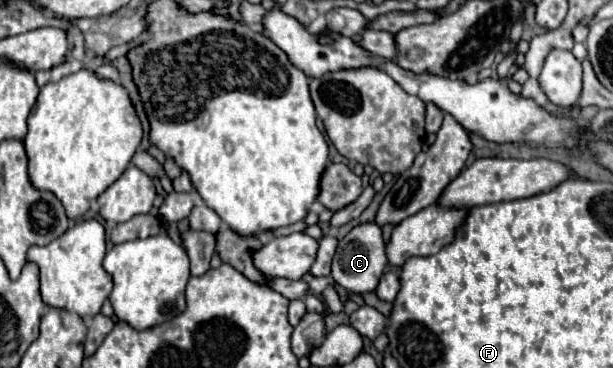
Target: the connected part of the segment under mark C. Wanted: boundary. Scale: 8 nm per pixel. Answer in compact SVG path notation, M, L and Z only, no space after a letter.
M368 222L368 224L352 228L344 236L344 240L340 240L334 260L332 260L332 278L336 280L336 284L344 286L346 290L350 290L354 294L376 292L378 280L380 280L386 264L388 264L388 260L386 260L386 252L384 252L382 230L374 222Z

